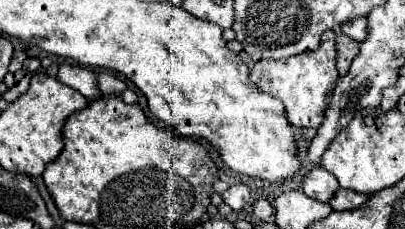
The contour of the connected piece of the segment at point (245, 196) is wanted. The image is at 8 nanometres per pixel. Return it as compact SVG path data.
M243 182L231 186L227 192L223 192L223 202L229 204L235 212L239 212L249 202L249 188Z

